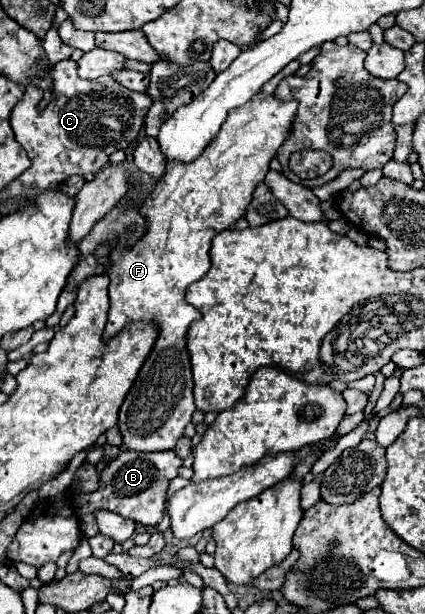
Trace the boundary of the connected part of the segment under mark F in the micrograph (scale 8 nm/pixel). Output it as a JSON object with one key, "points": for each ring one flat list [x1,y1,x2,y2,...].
{"points":[[259,91,257,95,253,95,253,99,251,99,249,103,245,103,245,105,241,105,241,107,229,111,227,121,221,125,221,131,213,137,213,141,209,143,209,147,205,147,205,151,203,151,193,163,167,163,167,171,165,171,163,179,157,181,155,191,149,195,149,199,147,199,147,201,143,203,143,207,139,209,139,213,145,217,147,223,145,223,145,233,143,233,143,237,135,243,135,247,133,247,133,249,127,249,127,251,113,249,113,253,111,253,113,259,111,259,111,267,109,267,109,277,111,277,111,285,109,285,109,313,107,313,107,327,105,327,105,335,103,335,103,337,109,339,109,337,117,335,127,323,131,323,131,321,141,321,141,319,151,319,151,321,159,323,159,327,161,327,155,347,153,347,149,359,145,361,145,365,141,367,139,377,137,377,137,381,133,383,131,391,127,393,125,403,121,405,121,411,119,411,119,423,117,423,117,425,119,425,119,431,121,431,121,435,123,435,125,449,143,451,143,453,145,453,145,451,167,451,167,449,173,449,175,443,177,443,177,439,183,435,185,425,191,423,191,415,193,415,193,411,195,411,195,399,193,399,193,375,191,375,189,353,187,353,187,347,185,347,185,335,187,335,189,325,191,325,193,321,201,319,201,315,199,315,199,311,197,311,193,305,189,305,189,303,185,301,185,289,187,289,193,281,199,281,199,279,209,271,209,267,211,267,211,259,209,259,211,239,213,239,217,233,221,233,223,229,231,229,231,227,235,225,235,221,241,219,241,217,245,215,245,211,247,211,247,207,249,207,249,203,251,203,251,199,253,199,255,187,265,179,265,175,267,175,267,171,269,171,271,159,275,157,277,149,285,143,285,139,287,139,289,133,291,133,291,127,293,127,293,121,295,121,295,113,297,113,297,101,279,101,279,99,275,97,275,93,267,95,267,93,263,93,263,91]]}

